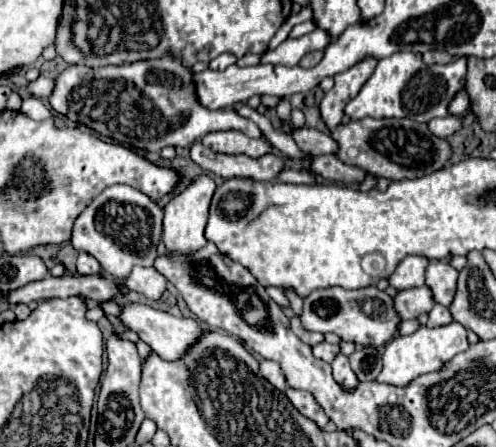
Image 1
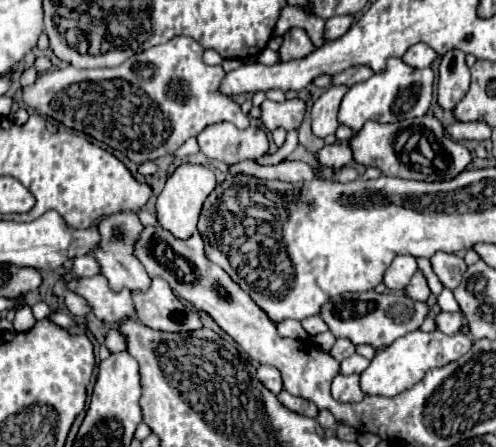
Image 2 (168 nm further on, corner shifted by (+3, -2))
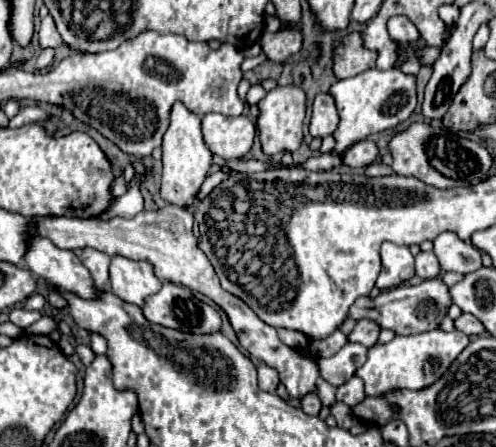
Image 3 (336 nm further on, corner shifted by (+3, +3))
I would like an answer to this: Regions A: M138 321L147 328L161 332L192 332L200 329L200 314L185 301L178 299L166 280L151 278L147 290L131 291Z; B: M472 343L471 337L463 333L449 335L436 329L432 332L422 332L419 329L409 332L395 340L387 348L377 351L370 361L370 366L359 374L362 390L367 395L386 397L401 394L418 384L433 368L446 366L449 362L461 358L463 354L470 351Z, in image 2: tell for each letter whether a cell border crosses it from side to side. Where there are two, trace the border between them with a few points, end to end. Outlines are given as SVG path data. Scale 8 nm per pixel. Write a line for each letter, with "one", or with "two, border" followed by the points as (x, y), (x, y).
A: one
B: one

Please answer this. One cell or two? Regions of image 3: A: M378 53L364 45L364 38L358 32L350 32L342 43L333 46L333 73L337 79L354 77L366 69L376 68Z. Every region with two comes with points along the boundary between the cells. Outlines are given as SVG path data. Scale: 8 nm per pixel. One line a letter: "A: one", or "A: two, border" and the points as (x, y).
A: one

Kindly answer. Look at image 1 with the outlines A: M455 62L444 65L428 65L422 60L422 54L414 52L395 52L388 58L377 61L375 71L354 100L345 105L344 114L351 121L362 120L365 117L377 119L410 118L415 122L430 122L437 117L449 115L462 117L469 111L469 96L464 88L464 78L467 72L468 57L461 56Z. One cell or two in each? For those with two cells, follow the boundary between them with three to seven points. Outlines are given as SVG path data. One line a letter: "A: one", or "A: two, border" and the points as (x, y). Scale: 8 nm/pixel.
A: two, border (463, 87), (447, 104), (447, 111), (450, 114)

